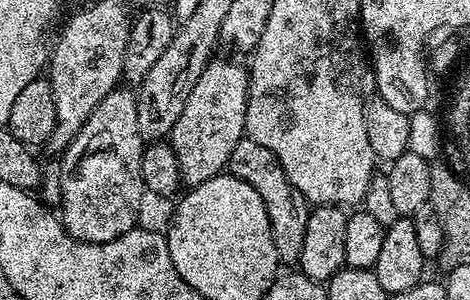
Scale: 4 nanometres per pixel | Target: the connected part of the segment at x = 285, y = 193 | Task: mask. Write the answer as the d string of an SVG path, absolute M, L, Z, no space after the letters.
M246 137L239 139L233 145L233 153L229 153L226 170L233 177L253 185L269 213L269 225L273 233L273 245L279 254L280 264L298 264L301 257L301 247L305 245L305 225L309 221L312 208L305 196L300 193L285 177L285 169L281 169L281 161L273 153L273 149L265 149L265 145Z

